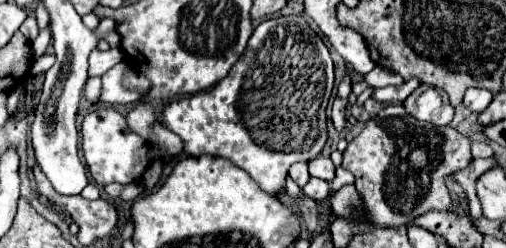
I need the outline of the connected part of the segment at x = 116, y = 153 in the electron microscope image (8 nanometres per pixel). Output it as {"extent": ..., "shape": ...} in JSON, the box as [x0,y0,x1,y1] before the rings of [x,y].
{"extent":[80,108,150,186],"shape":[[[98,108],[84,118],[80,132],[82,132],[82,150],[88,170],[100,186],[106,186],[110,182],[128,184],[142,180],[144,170],[150,166],[150,156],[148,156],[150,146],[148,142],[144,142],[144,138],[140,138],[136,132],[128,128],[126,118],[122,114],[118,114],[112,108]]]}

